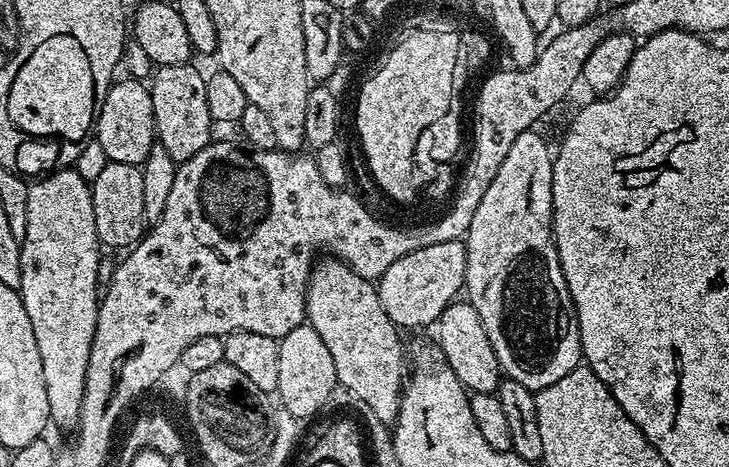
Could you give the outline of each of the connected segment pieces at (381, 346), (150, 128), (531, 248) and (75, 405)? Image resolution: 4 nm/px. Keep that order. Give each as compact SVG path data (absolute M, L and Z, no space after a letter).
M321 259L309 274L304 308L307 323L318 330L318 338L326 342L330 358L334 358L337 385L345 388L354 399L361 400L385 426L391 425L400 409L400 394L406 383L406 348L404 352L400 342L401 333L386 314L375 283L362 278L343 260L324 259L328 260Z
M131 78L115 81L108 88L108 94L97 111L94 123L95 141L102 146L108 160L136 167L143 165L151 146L156 142L155 132L151 89L143 81Z
M536 130L518 134L502 166L498 166L498 174L494 174L494 182L490 182L478 211L474 213L464 245L467 303L478 310L478 318L482 318L482 326L486 326L486 338L490 338L490 346L494 346L501 373L507 379L522 382L522 386L533 390L554 386L558 378L566 378L570 370L582 364L576 307L558 262L556 243L552 241L553 159L547 142Z
M61 168L28 185L26 202L26 238L20 241L22 278L18 289L24 299L26 314L30 314L30 326L34 326L34 338L38 342L38 354L42 354L42 374L46 382L46 402L50 402L48 419L60 428L75 429L80 422L86 370L90 362L90 346L96 329L98 293L95 279L98 277L102 245L94 226L94 202L89 181L72 168Z

